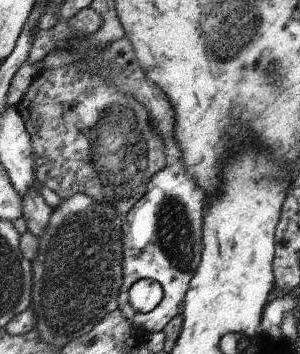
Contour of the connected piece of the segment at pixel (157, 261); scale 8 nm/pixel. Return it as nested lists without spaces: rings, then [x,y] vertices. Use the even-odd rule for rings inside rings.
[[[180,160],[155,172],[148,190],[124,216],[123,224],[123,286],[119,309],[147,334],[160,332],[184,311],[185,296],[190,282],[201,264],[204,250],[204,192],[188,174]],[[140,279],[156,280],[162,285],[160,304],[149,313],[136,312],[128,300],[132,284]]]

